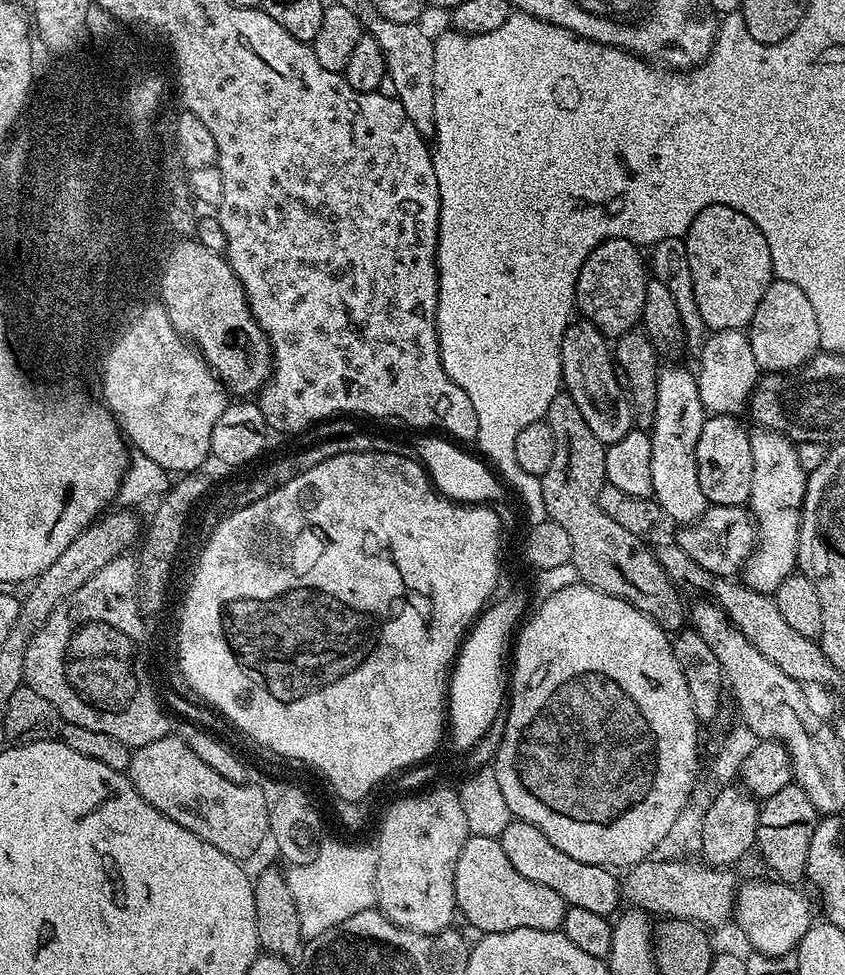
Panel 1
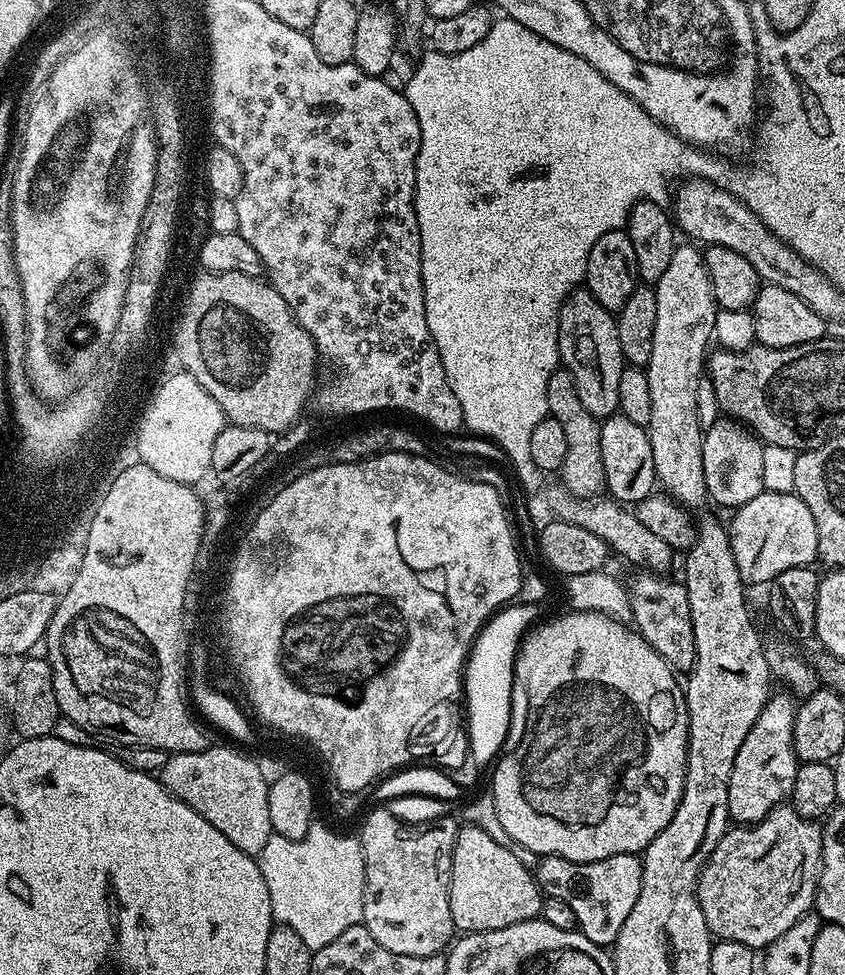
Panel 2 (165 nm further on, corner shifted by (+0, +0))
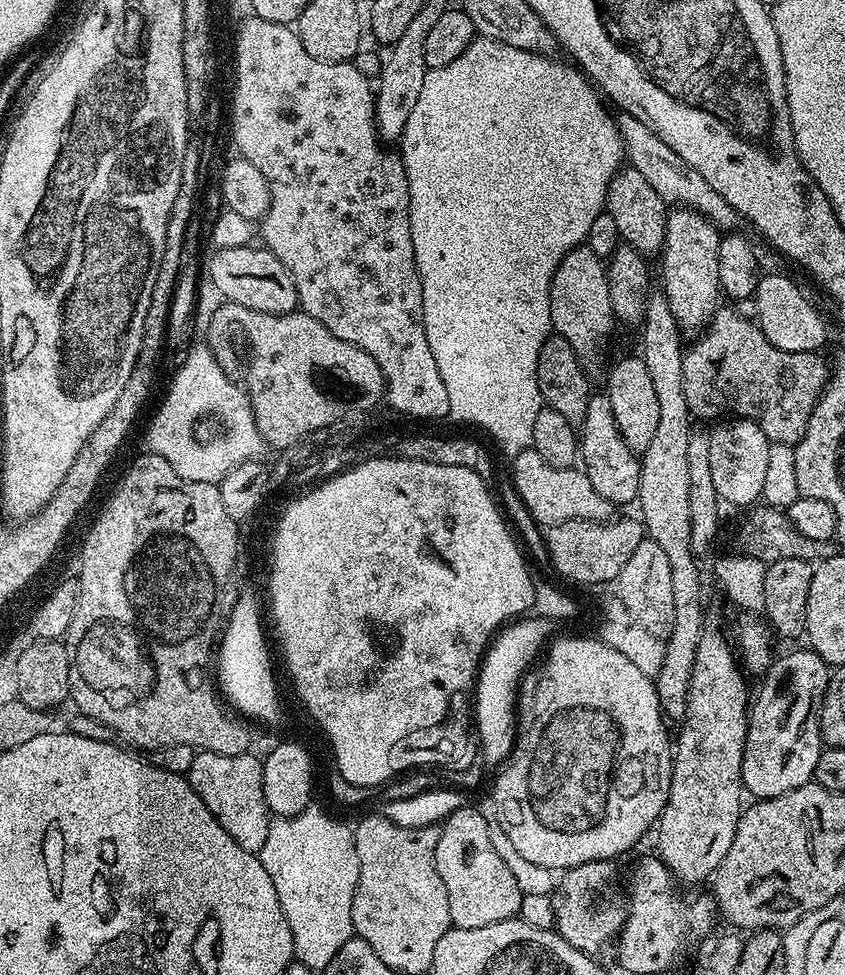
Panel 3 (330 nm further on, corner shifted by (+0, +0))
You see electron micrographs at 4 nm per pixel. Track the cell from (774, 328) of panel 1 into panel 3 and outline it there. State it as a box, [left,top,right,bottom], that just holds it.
[754,275,828,352]

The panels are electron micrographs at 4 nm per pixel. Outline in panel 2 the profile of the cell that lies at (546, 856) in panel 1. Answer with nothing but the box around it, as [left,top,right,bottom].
[534,852,643,945]

